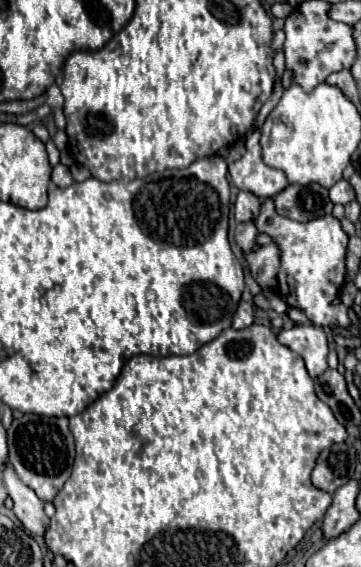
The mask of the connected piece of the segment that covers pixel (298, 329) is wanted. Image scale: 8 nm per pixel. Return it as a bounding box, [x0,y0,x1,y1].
[278,324,328,378]

